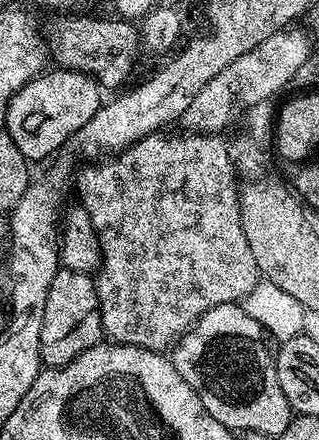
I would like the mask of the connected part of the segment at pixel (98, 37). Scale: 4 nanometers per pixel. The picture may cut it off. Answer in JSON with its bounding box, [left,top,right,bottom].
[49,18,140,91]

